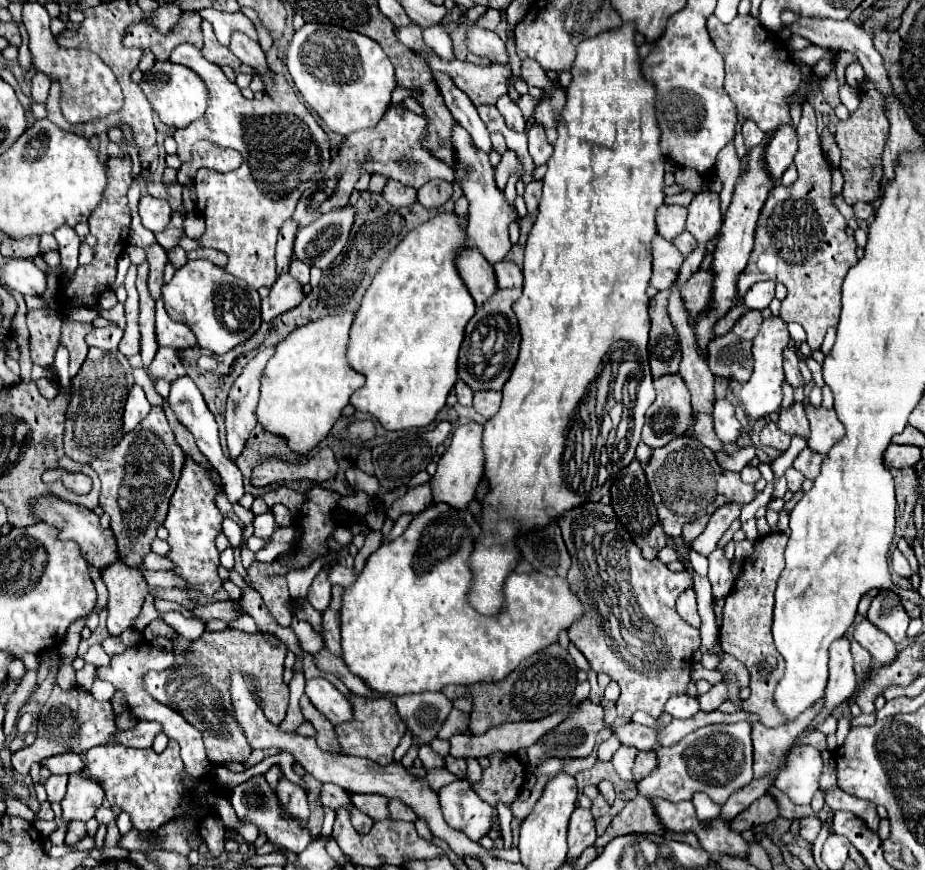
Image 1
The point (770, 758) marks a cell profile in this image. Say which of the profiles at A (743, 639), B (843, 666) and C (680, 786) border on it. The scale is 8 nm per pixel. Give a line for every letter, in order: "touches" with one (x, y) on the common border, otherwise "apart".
A: touches (770, 727)
B: touches (814, 716)
C: touches (752, 757)

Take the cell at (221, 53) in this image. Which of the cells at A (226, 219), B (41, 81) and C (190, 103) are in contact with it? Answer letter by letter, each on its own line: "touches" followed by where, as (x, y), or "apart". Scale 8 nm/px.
A: touches (209, 60)
B: apart
C: apart

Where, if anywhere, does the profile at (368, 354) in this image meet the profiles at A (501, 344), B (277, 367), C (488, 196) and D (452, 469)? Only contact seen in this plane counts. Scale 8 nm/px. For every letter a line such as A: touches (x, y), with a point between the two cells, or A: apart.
A: touches (461, 343)
B: touches (349, 363)
C: touches (467, 235)
D: apart

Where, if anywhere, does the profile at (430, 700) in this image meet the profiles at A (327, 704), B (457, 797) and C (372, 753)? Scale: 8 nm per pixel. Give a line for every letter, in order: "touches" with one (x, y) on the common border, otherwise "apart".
A: apart
B: apart
C: touches (398, 713)

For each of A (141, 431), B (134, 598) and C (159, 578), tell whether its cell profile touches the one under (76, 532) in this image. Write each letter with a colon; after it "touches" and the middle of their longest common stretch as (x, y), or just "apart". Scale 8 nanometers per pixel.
A: touches (115, 542)
B: touches (108, 565)
C: apart

